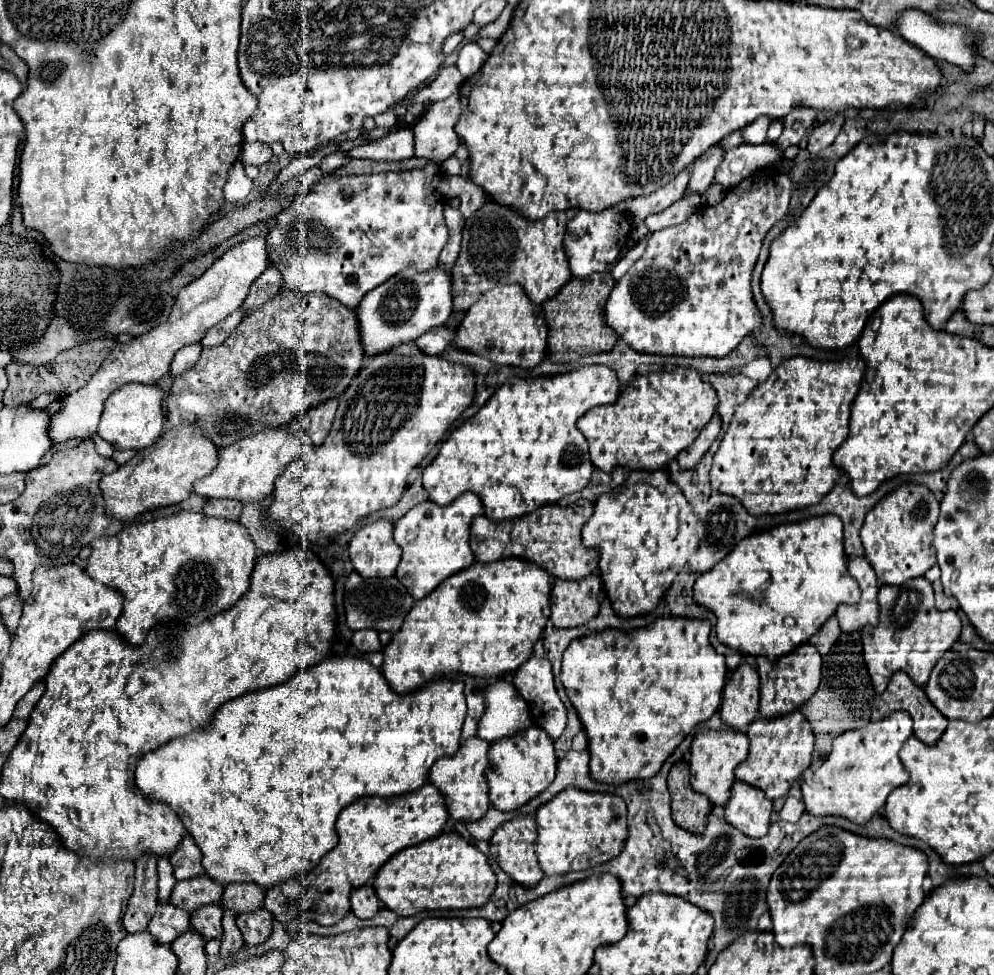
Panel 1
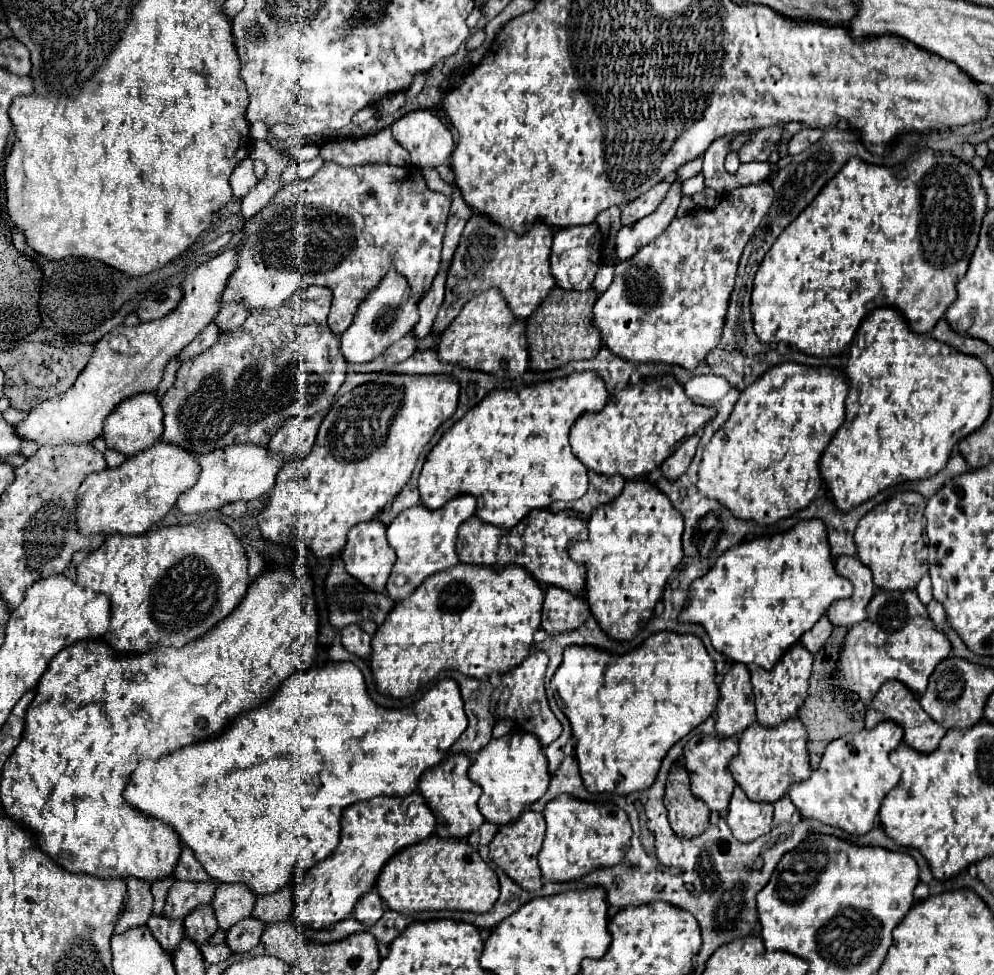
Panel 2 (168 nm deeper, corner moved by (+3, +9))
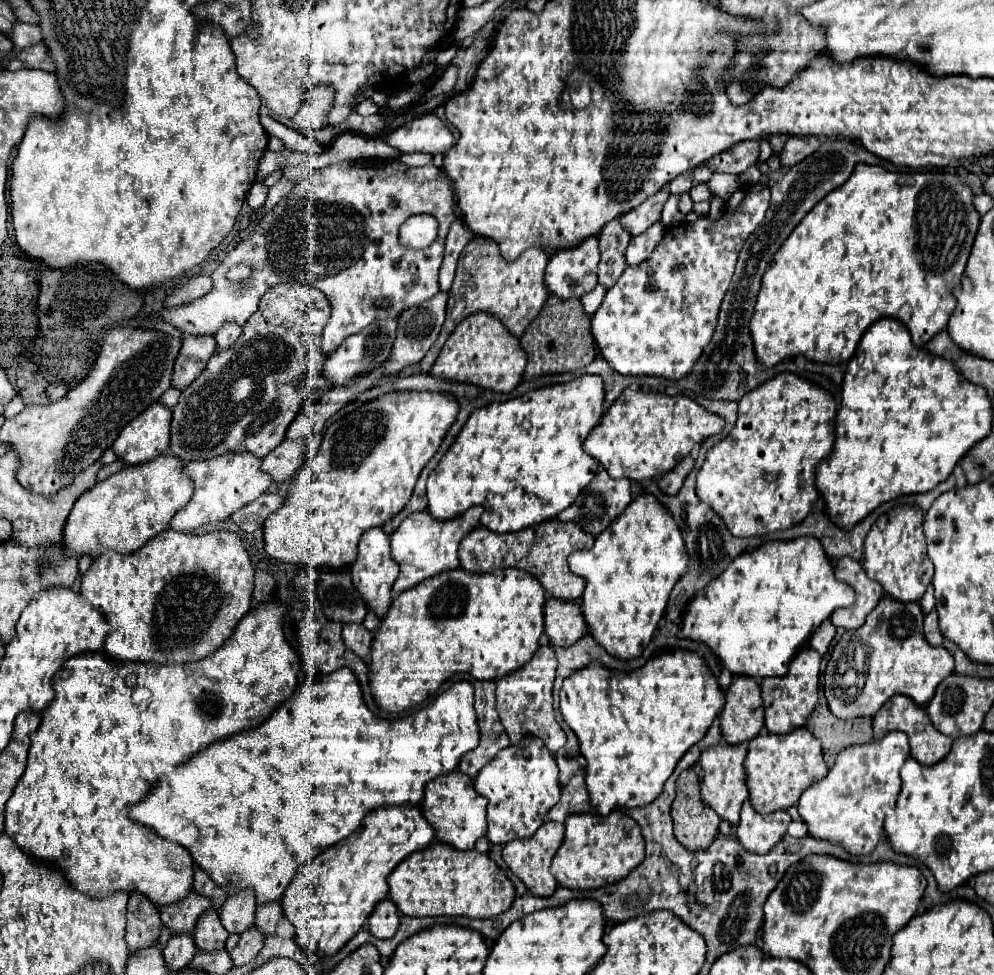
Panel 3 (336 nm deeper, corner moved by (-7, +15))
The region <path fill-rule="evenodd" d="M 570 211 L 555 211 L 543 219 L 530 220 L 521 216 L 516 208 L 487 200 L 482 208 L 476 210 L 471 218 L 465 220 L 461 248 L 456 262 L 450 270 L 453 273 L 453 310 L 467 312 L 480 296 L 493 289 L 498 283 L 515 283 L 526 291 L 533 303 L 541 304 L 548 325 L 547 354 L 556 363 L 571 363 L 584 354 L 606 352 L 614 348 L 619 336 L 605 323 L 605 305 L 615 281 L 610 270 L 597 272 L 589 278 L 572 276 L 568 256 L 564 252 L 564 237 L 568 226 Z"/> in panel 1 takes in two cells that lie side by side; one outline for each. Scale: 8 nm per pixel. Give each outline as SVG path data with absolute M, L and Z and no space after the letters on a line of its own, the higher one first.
M487 200L482 208L465 220L460 253L454 266L450 268L453 273L453 310L467 312L480 296L498 283L520 285L532 302L537 304L556 295L557 291L573 277L568 256L564 252L564 237L570 215L570 211L567 210L555 211L548 213L543 219L530 220L528 216L521 216L516 208Z
M610 270L597 272L590 275L589 278L576 278L573 276L561 287L560 291L557 291L556 295L541 303L546 324L548 325L547 354L551 356L551 360L559 364L568 364L578 360L584 354L606 352L614 348L619 336L616 331L612 330L612 327L609 327L608 323L605 323L605 305L615 283L617 281L612 278Z

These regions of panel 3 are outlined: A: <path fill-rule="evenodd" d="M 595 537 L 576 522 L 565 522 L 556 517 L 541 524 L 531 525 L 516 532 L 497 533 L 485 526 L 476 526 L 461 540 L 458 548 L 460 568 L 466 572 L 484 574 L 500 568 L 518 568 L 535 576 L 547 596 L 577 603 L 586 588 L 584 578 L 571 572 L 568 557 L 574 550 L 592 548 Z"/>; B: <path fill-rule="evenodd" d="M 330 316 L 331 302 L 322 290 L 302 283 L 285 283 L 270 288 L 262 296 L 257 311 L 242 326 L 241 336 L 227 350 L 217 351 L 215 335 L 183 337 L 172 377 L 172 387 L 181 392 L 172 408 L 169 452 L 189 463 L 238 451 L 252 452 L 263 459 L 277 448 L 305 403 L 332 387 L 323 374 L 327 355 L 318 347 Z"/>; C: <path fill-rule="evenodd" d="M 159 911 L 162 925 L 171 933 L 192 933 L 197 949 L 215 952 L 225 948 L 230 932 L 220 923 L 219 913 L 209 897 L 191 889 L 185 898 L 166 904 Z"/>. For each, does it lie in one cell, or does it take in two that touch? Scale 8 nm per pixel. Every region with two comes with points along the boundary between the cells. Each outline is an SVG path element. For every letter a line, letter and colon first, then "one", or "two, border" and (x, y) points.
A: one
B: two, border (216, 350), (208, 358), (202, 370), (182, 391)
C: two, border (213, 907), (209, 907), (196, 920), (192, 932)

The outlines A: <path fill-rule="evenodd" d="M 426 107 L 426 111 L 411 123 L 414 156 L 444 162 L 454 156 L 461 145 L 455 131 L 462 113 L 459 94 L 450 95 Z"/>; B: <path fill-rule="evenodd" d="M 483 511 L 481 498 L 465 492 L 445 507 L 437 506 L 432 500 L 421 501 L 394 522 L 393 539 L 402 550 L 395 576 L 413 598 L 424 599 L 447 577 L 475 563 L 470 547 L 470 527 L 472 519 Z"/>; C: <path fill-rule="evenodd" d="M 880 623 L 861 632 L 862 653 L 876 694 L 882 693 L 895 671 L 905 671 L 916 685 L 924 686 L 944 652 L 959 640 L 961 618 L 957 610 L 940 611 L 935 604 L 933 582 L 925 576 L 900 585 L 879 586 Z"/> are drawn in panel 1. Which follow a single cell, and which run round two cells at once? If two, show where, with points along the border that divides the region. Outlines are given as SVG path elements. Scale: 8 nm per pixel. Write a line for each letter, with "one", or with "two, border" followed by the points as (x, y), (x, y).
A: one
B: one
C: one

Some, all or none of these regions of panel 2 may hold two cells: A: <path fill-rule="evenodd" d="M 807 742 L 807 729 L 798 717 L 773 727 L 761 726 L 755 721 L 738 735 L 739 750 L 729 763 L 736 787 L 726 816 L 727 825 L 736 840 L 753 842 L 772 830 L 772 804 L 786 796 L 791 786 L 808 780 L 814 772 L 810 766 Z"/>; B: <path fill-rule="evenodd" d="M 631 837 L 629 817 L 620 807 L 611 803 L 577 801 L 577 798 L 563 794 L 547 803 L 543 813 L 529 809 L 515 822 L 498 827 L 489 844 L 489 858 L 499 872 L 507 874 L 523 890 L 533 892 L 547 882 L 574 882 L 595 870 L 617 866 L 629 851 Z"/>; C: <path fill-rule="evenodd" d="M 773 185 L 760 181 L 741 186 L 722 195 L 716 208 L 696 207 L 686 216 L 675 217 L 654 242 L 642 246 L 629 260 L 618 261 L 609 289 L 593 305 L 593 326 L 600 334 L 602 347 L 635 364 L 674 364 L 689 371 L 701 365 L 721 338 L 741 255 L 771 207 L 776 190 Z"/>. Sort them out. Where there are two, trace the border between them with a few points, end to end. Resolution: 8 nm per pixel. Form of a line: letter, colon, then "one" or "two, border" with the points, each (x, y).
A: two, border (736, 787), (738, 786), (752, 801), (768, 802), (771, 805)
B: two, border (542, 813), (545, 822), (545, 833), (537, 854), (537, 864), (541, 879), (544, 882)
C: one

